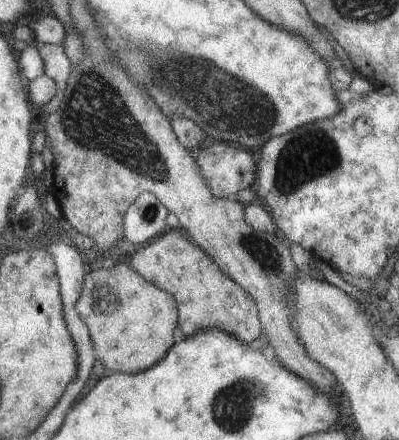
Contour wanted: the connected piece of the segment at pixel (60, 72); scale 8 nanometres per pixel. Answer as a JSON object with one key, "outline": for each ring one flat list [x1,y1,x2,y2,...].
{"outline":[[31,36,29,42,33,42,39,51,40,57,45,65,44,73,50,79,53,79,56,84,55,96,43,110,45,116,58,109,58,106,64,97,64,90,73,65,67,58,67,55,65,55,62,45,41,44,34,36]]}

